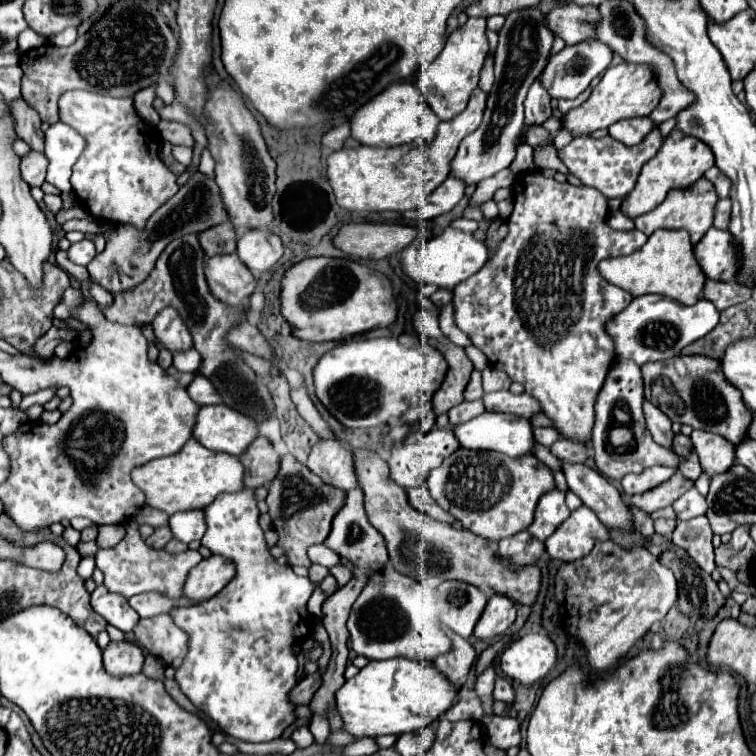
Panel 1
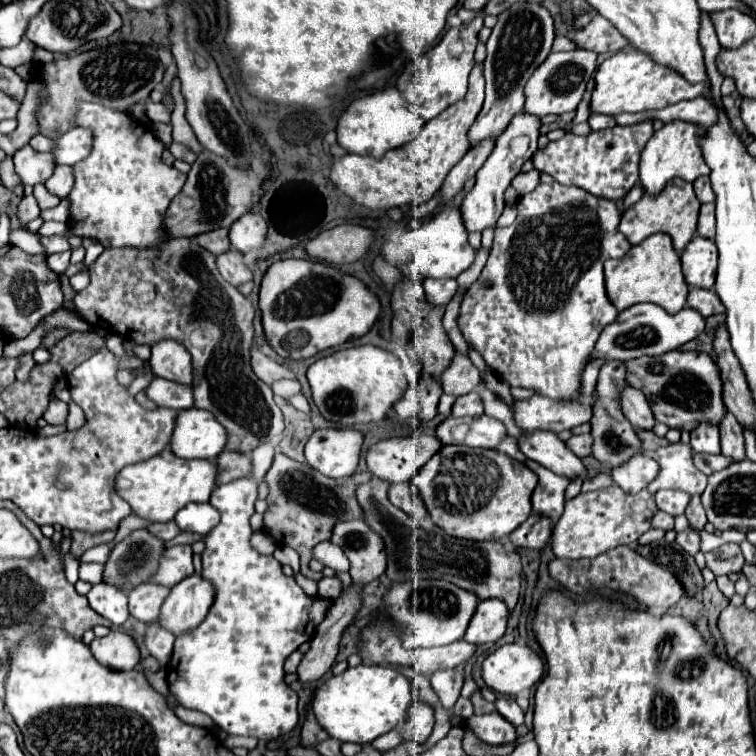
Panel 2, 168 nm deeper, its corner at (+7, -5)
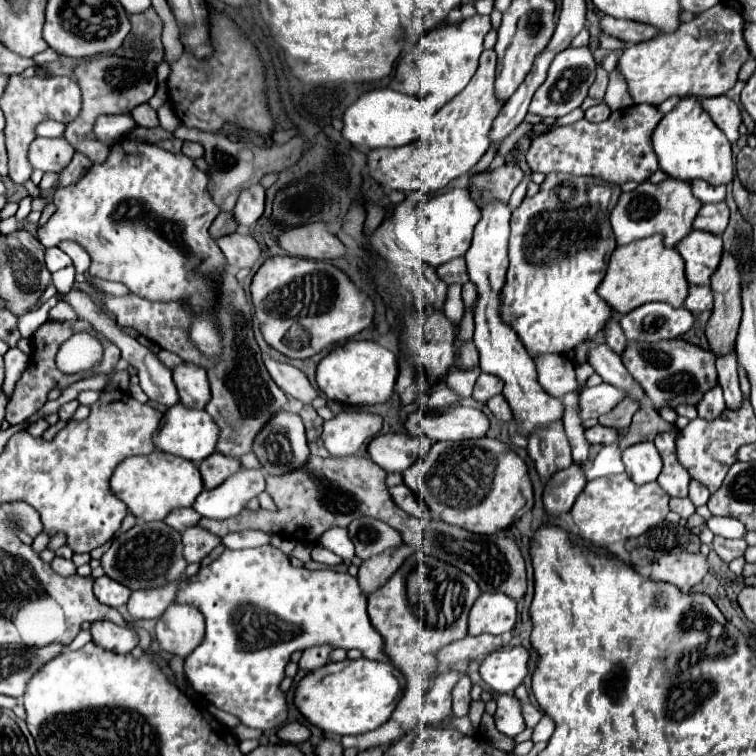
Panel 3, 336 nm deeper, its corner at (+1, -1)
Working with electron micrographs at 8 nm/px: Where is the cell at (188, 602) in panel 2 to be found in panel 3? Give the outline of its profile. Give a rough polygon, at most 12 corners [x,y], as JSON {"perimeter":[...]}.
{"perimeter":[[171,603],[155,633],[163,651],[185,657],[205,635],[197,607]]}

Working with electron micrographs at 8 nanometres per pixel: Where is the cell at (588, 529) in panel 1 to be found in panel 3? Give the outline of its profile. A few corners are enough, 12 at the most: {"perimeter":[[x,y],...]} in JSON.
{"perimeter":[[589,481],[571,509],[585,543],[639,537],[669,513],[655,481]]}

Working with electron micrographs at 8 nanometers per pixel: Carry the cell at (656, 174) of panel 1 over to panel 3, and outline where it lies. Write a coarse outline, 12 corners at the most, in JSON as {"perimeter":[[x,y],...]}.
{"perimeter":[[697,99],[653,131],[671,179],[733,181],[731,143]]}

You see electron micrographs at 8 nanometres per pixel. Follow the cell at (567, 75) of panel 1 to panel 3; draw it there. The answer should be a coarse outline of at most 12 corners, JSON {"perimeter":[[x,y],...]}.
{"perimeter":[[589,47],[557,53],[529,113],[555,119],[585,101],[597,65]]}

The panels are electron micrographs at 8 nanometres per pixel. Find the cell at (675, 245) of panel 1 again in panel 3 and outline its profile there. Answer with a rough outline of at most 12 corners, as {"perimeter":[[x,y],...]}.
{"perimeter":[[653,235],[617,247],[599,295],[621,315],[683,307],[685,261]]}

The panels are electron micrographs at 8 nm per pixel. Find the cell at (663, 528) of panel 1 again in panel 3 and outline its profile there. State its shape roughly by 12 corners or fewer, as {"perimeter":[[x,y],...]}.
{"perimeter":[[671,499],[669,509],[683,519],[695,513],[689,499]]}

